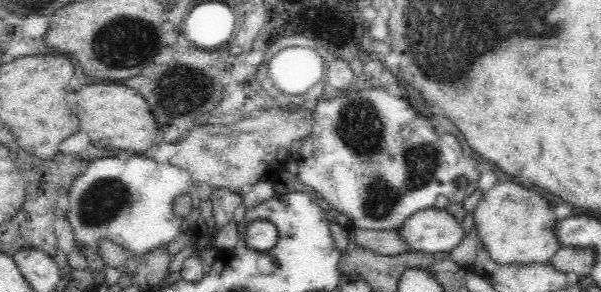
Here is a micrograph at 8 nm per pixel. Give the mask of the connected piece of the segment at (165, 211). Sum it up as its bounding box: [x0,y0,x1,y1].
[66,156,202,256]

